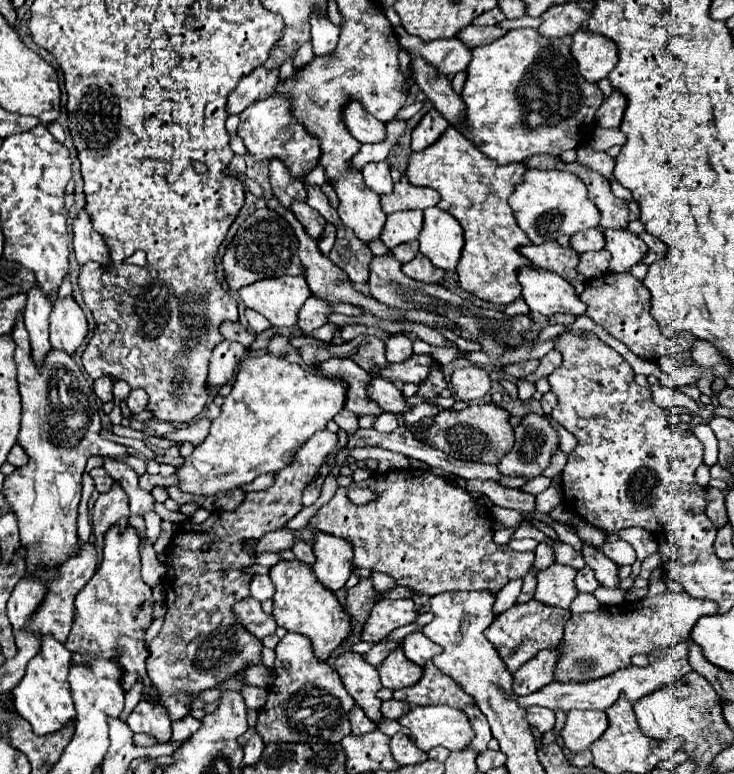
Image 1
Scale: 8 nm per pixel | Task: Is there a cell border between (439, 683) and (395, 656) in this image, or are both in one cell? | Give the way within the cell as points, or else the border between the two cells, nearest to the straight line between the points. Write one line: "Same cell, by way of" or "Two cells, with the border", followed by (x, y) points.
Two cells, with the border (393, 690), (403, 689), (404, 687), (409, 687), (410, 685), (417, 684), (417, 682), (420, 680), (420, 677), (422, 676), (423, 667)

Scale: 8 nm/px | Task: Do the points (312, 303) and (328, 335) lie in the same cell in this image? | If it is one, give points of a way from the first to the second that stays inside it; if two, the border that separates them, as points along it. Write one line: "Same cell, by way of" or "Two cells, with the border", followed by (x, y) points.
Two cells, with the border (302, 331), (310, 333), (316, 329), (323, 327), (324, 325), (326, 325), (326, 323), (329, 323)

